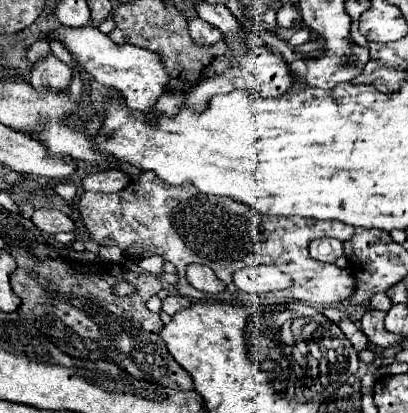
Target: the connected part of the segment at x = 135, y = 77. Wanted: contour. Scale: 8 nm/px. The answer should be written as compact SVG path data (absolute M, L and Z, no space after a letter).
M91 26L57 28L47 38L61 42L67 48L67 52L81 64L83 70L87 70L97 82L109 88L115 88L125 98L127 106L135 112L149 112L155 106L157 98L169 86L169 78L163 68L163 62L159 60L155 52L149 52L131 44L117 46L109 40L107 34L99 32L97 28L91 28Z

